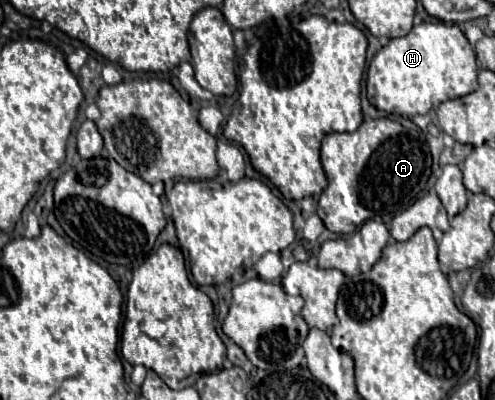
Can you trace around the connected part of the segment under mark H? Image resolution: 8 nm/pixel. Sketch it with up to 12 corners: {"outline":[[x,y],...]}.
{"outline":[[458,24],[378,50],[368,100],[412,118],[478,88]]}

